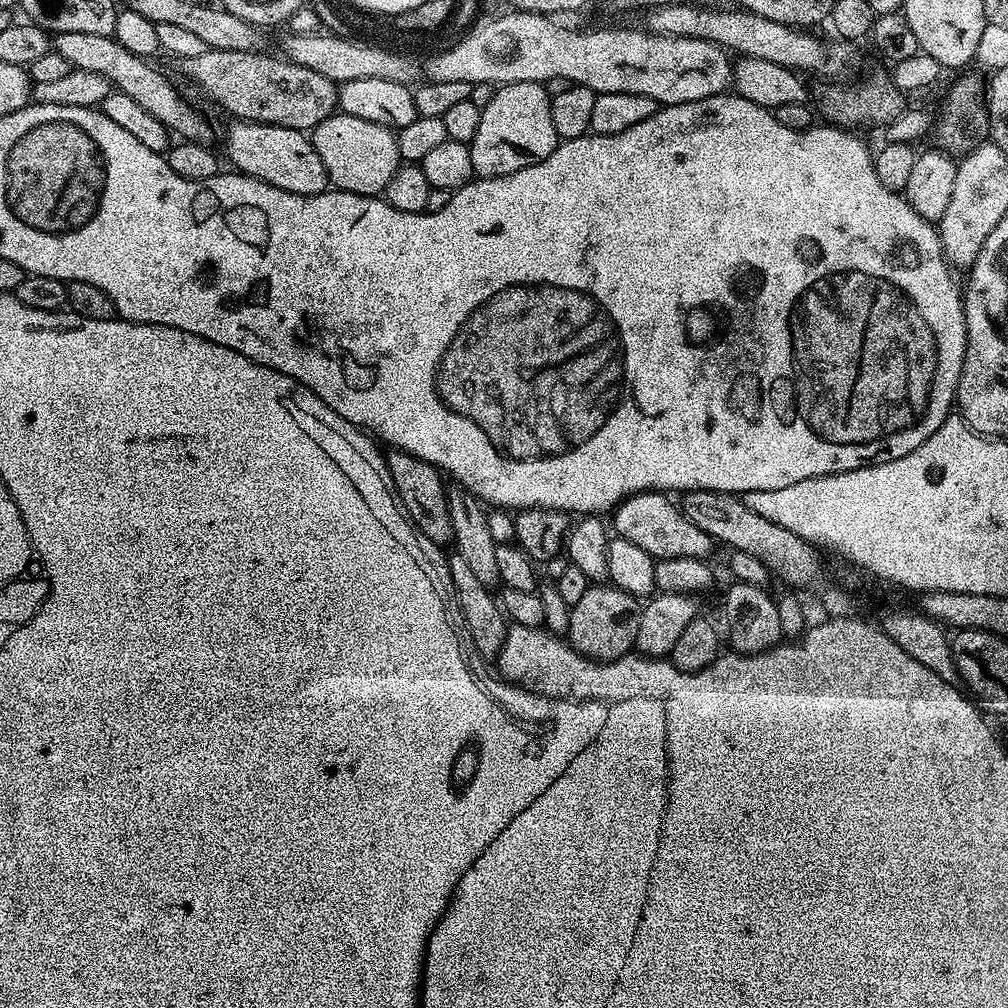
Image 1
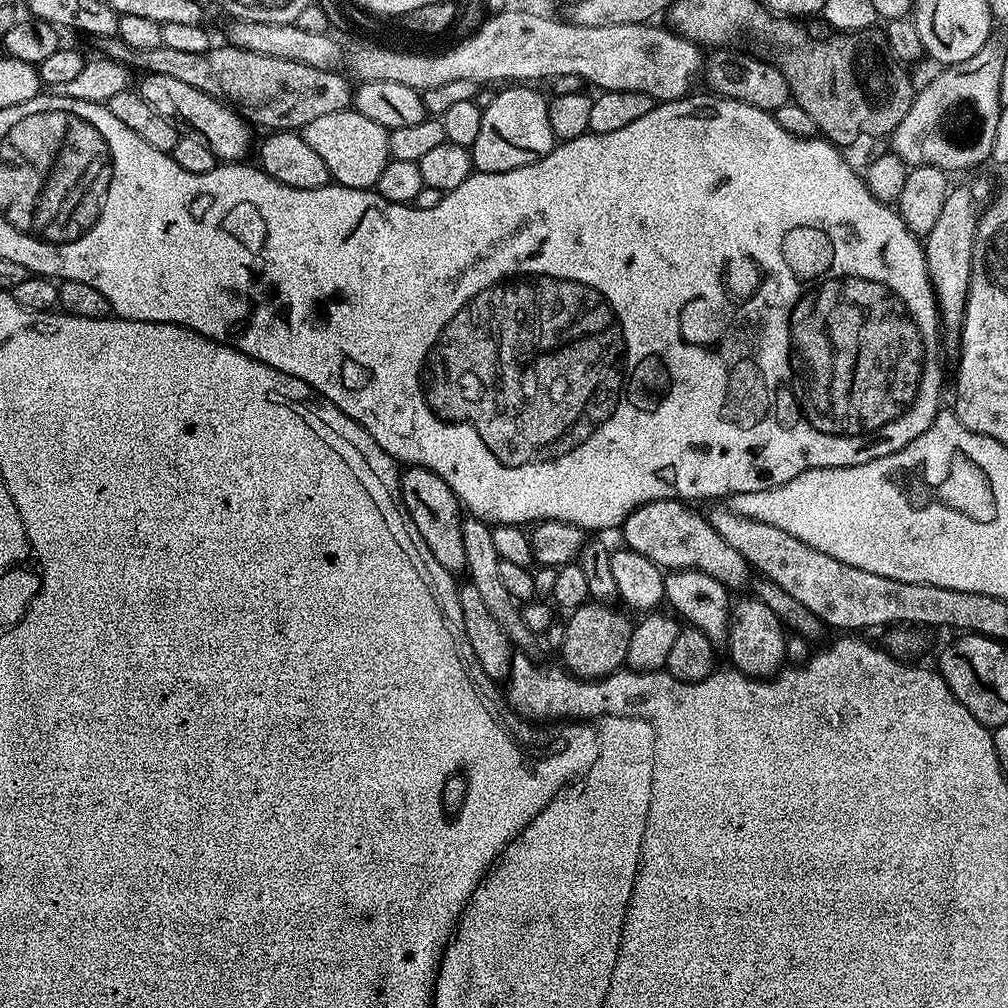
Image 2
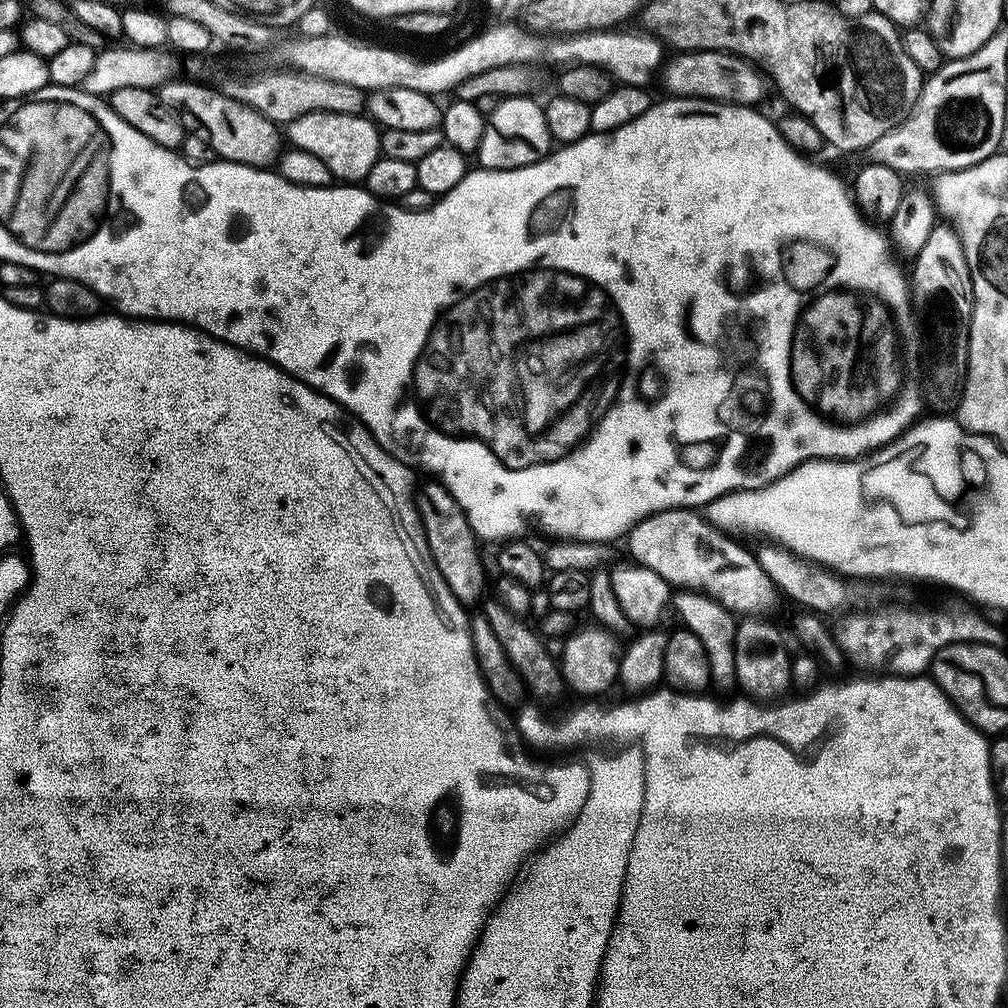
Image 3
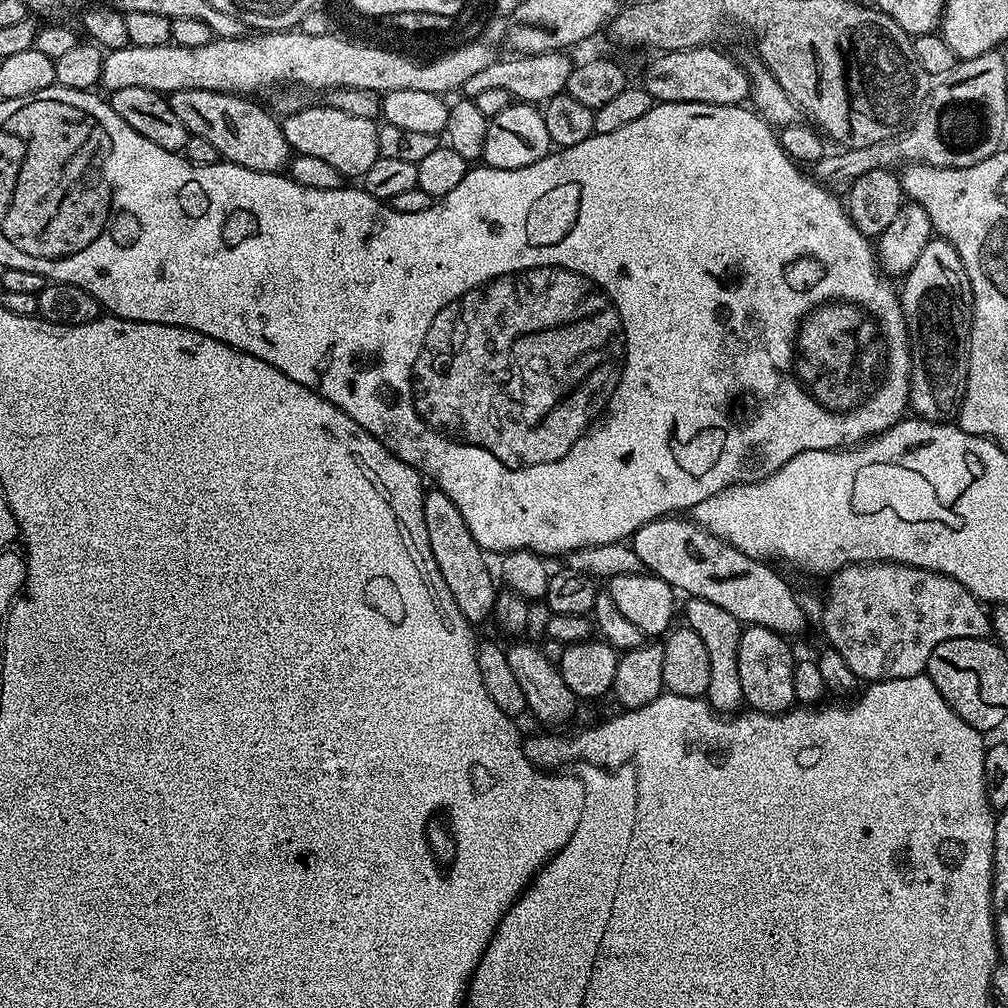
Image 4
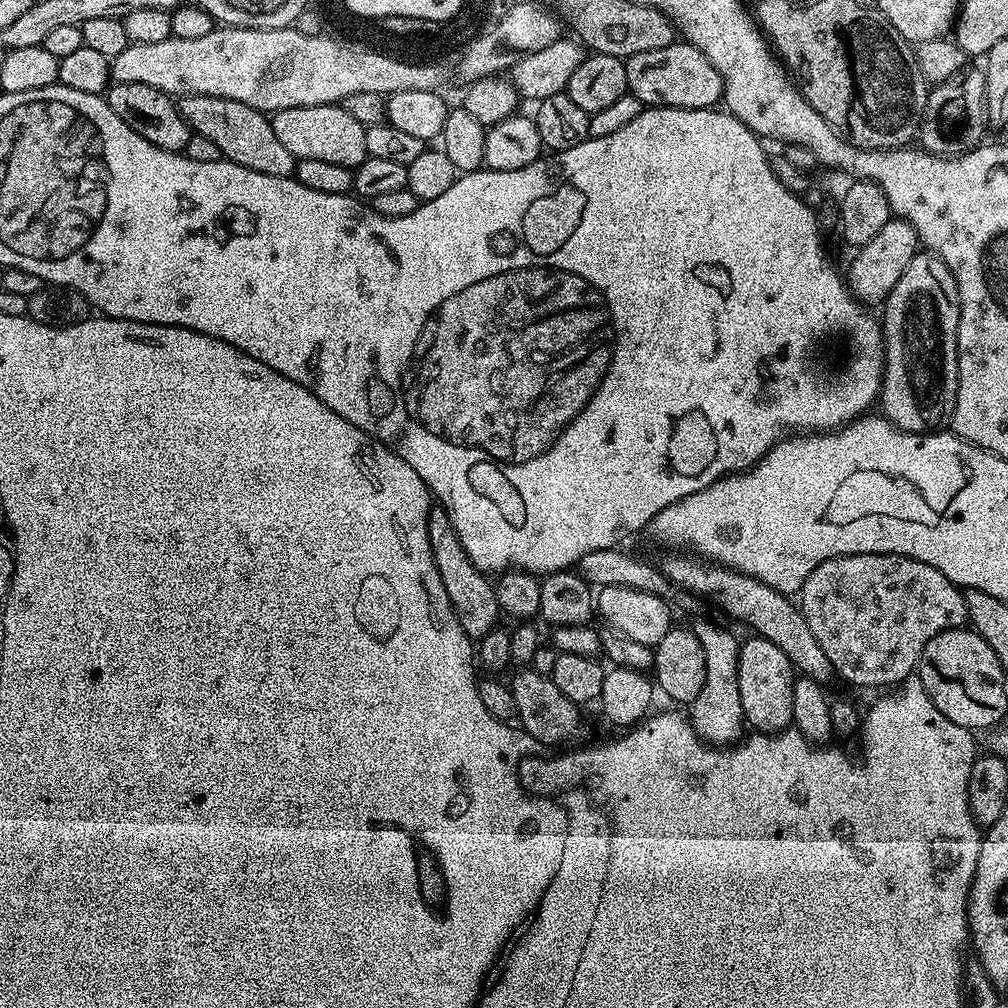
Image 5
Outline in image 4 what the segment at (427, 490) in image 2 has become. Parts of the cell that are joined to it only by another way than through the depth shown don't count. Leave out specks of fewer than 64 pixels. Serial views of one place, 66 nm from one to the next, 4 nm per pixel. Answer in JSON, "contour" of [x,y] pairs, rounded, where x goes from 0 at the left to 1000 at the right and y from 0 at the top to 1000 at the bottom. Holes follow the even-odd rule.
{"contour":[[[431,484],[421,491],[420,512],[423,514],[424,532],[427,534],[428,549],[436,562],[439,576],[450,593],[455,607],[465,617],[465,620],[480,616],[487,612],[494,588],[491,581],[479,545],[470,538],[469,531],[458,514],[457,507],[450,502],[450,498],[441,488]]]}

